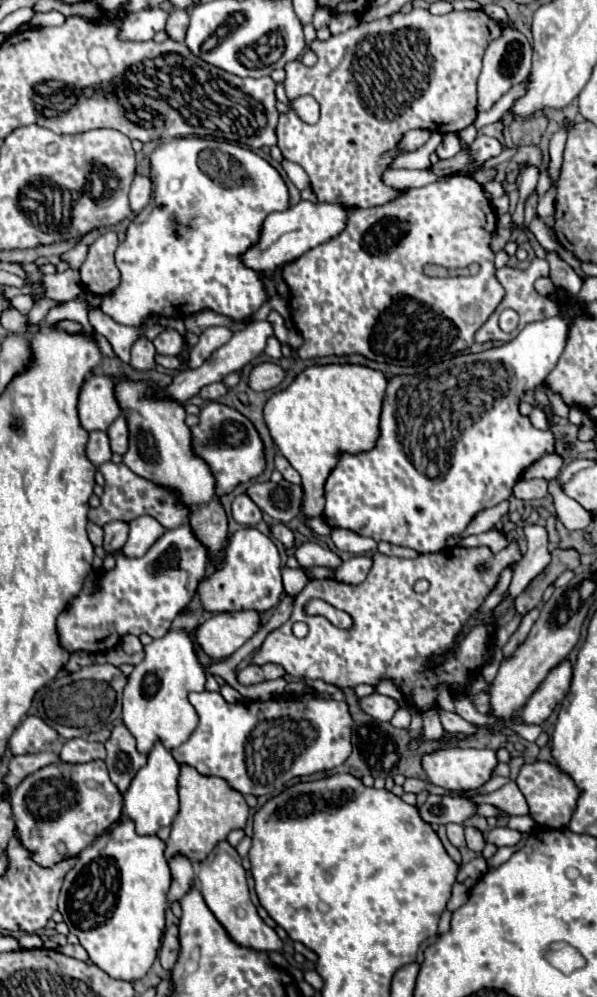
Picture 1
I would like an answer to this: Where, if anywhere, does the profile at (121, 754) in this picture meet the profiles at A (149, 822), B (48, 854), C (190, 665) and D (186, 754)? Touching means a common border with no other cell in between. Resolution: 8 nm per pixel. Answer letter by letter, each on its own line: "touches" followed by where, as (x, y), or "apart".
A: touches (135, 774)
B: touches (111, 779)
C: touches (133, 737)
D: apart

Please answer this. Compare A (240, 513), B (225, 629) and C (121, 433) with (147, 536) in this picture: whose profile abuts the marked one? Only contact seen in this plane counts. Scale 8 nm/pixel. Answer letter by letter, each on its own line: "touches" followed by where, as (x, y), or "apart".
A: apart
B: apart
C: apart

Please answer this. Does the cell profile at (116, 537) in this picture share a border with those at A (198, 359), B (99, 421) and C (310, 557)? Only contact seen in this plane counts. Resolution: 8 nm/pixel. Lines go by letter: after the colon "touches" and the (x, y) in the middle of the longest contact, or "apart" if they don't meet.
A: apart
B: apart
C: apart

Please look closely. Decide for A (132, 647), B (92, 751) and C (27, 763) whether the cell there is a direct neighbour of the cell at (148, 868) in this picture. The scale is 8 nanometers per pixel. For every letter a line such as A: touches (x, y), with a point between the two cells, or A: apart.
A: apart
B: apart
C: apart

